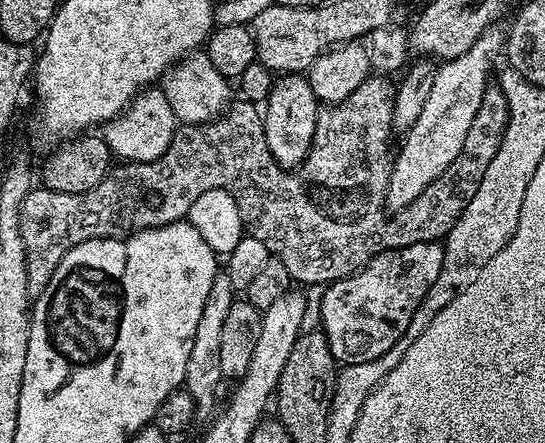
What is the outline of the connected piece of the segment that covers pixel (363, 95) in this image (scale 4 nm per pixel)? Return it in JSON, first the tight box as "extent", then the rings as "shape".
{"extent":[20,73,508,289],"shape":[[[379,73],[369,74],[362,85],[358,85],[358,89],[346,97],[346,101],[321,106],[318,121],[314,125],[310,153],[299,167],[292,170],[280,167],[274,161],[264,140],[262,115],[257,104],[239,101],[233,102],[223,115],[211,123],[181,126],[162,157],[149,163],[117,162],[108,170],[106,177],[102,177],[102,181],[98,181],[98,185],[86,193],[32,190],[20,210],[29,288],[43,289],[61,257],[82,241],[127,237],[133,231],[181,222],[187,216],[190,205],[194,205],[194,201],[198,201],[206,189],[226,189],[226,193],[238,201],[238,213],[242,213],[247,234],[258,237],[258,241],[266,245],[269,256],[286,265],[286,273],[290,273],[297,284],[327,285],[361,271],[368,260],[380,251],[393,251],[419,243],[440,243],[447,239],[450,229],[454,229],[458,217],[462,217],[470,197],[478,193],[478,185],[490,161],[494,161],[494,153],[498,153],[502,145],[508,124],[508,102],[499,86],[489,86],[482,101],[482,109],[478,109],[478,117],[474,117],[474,125],[470,125],[470,133],[466,133],[466,145],[462,145],[462,153],[454,157],[450,169],[446,169],[438,181],[426,185],[426,189],[422,189],[422,193],[413,203],[406,205],[406,209],[387,215],[384,195],[388,192],[388,178],[394,158],[392,105],[396,92],[392,81]]]}

